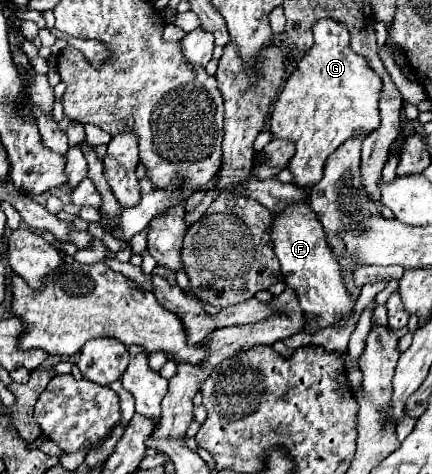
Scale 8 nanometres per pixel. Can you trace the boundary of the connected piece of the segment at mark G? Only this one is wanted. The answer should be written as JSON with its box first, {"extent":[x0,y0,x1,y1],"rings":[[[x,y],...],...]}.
{"extent":[270,19,382,189],"rings":[[[320,19],[312,31],[314,47],[304,53],[284,83],[270,117],[272,137],[288,139],[296,147],[288,169],[294,175],[294,185],[302,189],[310,189],[322,179],[324,163],[344,141],[352,135],[372,133],[380,125],[378,97],[382,81],[366,59],[350,49],[348,29],[338,21]]]}

